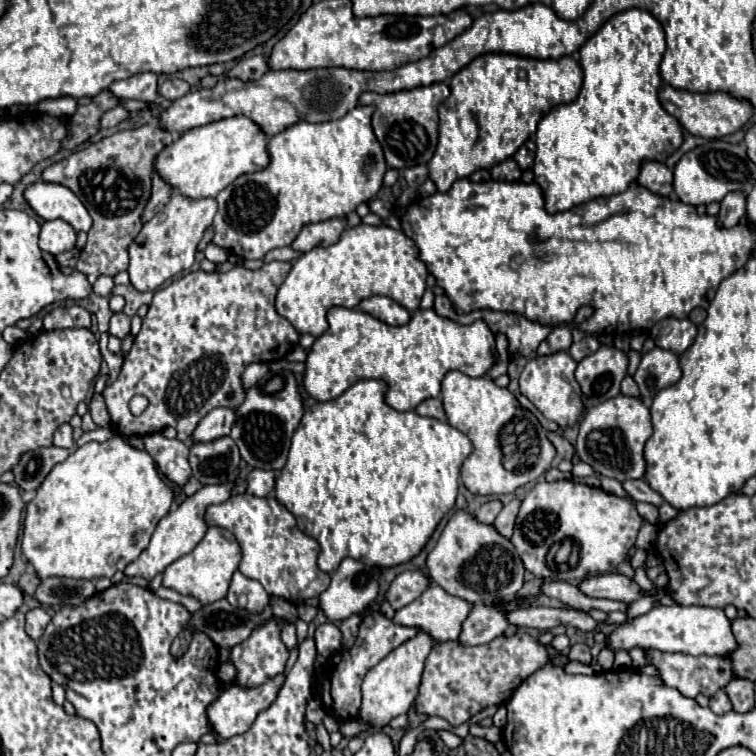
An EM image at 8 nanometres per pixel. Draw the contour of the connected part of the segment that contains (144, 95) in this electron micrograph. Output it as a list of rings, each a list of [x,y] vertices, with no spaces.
[[[143,72],[135,74],[127,80],[115,80],[109,86],[109,92],[117,98],[135,98],[135,100],[145,100],[145,102],[159,102],[163,108],[169,106],[164,98],[159,98],[157,94],[158,76],[153,72]]]

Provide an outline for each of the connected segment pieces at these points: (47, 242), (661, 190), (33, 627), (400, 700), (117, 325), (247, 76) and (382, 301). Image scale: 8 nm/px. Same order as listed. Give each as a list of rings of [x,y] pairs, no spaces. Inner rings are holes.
[[[49,220],[41,226],[39,248],[57,256],[61,252],[75,248],[75,240],[77,240],[77,232],[73,230],[71,224],[67,224],[65,220]]]
[[[645,162],[641,166],[637,182],[661,196],[671,196],[673,192],[673,172],[663,162]]]
[[[33,608],[33,610],[29,610],[29,612],[25,614],[25,618],[27,618],[27,622],[25,622],[25,632],[27,632],[33,640],[41,638],[45,626],[47,626],[49,620],[51,620],[51,616],[49,616],[43,608]]]
[[[419,632],[415,638],[407,640],[405,644],[401,644],[399,648],[389,652],[377,666],[373,666],[365,674],[363,684],[361,684],[363,700],[361,700],[357,720],[363,724],[369,724],[375,730],[381,730],[393,718],[407,714],[417,698],[421,674],[423,674],[423,664],[425,664],[425,658],[429,656],[431,648],[433,648],[433,638],[425,632]]]
[[[117,312],[111,316],[111,322],[109,322],[109,334],[111,336],[125,338],[129,334],[129,328],[131,328],[131,318],[127,314]]]
[[[251,56],[251,58],[243,58],[227,76],[235,76],[241,80],[257,80],[267,70],[269,70],[267,56]]]
[[[371,296],[363,300],[359,308],[389,326],[403,326],[411,320],[411,312],[387,296]]]

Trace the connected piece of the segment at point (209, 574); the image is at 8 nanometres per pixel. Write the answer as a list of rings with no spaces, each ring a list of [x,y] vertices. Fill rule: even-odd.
[[[213,526],[213,528],[209,528],[205,532],[203,540],[195,546],[193,552],[185,554],[183,558],[175,560],[171,566],[165,568],[163,586],[171,588],[171,590],[175,590],[179,594],[193,596],[201,604],[217,602],[217,600],[227,596],[227,588],[229,588],[233,572],[239,566],[239,560],[241,560],[241,546],[239,546],[237,538],[229,530]]]

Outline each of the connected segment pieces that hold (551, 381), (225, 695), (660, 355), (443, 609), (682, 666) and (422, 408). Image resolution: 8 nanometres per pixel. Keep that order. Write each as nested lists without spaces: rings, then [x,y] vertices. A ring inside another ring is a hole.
[[[555,352],[549,356],[531,358],[519,376],[521,394],[527,396],[547,420],[557,422],[561,430],[577,424],[577,418],[583,412],[581,388],[573,376],[575,368],[577,368],[577,362],[571,358],[569,352]]]
[[[279,674],[257,688],[245,690],[233,684],[223,690],[221,696],[209,704],[207,712],[209,724],[213,724],[213,732],[223,740],[247,732],[255,722],[255,716],[273,704],[283,680],[285,676]]]
[[[653,348],[651,352],[643,354],[641,364],[635,372],[635,382],[641,390],[643,402],[649,406],[649,400],[663,388],[673,386],[681,378],[679,360],[673,352],[663,348]]]
[[[431,584],[417,600],[395,610],[393,622],[421,628],[435,640],[447,642],[459,638],[461,624],[469,612],[469,602],[447,594],[443,588],[437,588],[437,584]]]
[[[647,650],[647,656],[649,662],[661,672],[663,684],[677,688],[683,696],[689,698],[695,698],[697,694],[711,696],[733,678],[731,662],[725,656],[689,656],[689,654],[667,654],[657,650]]]
[[[427,398],[423,400],[417,408],[415,408],[417,414],[421,416],[429,416],[429,418],[437,418],[441,422],[445,422],[445,412],[443,412],[443,404],[441,404],[441,398]]]

